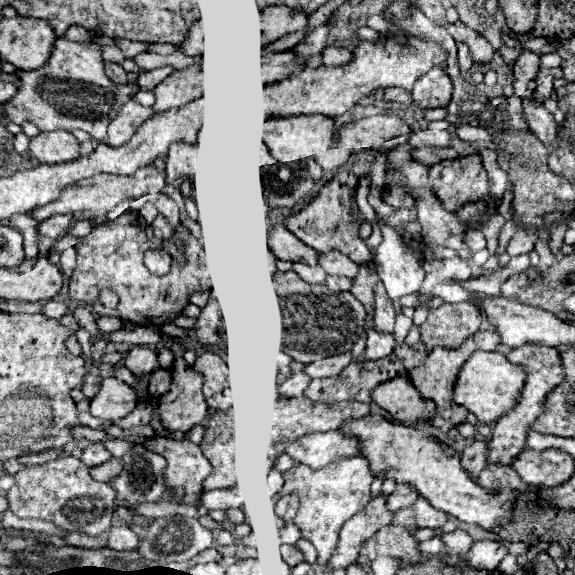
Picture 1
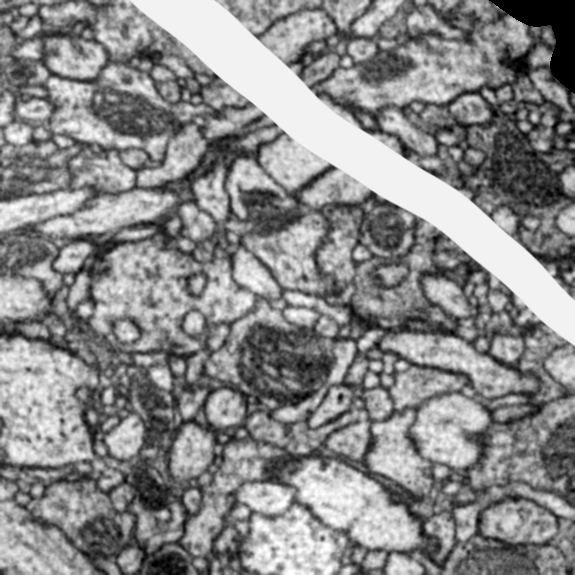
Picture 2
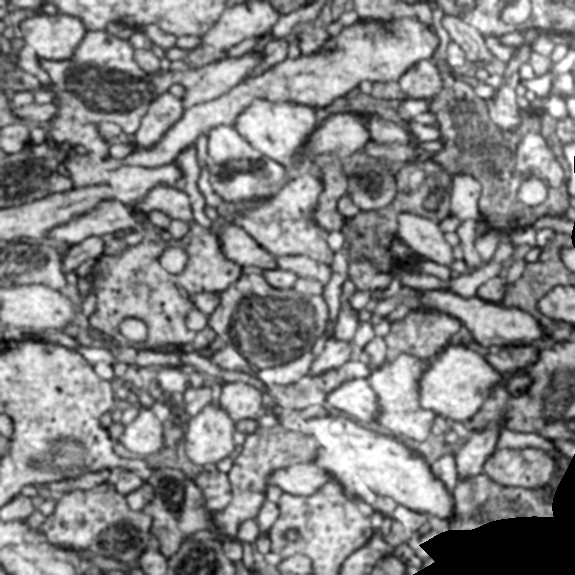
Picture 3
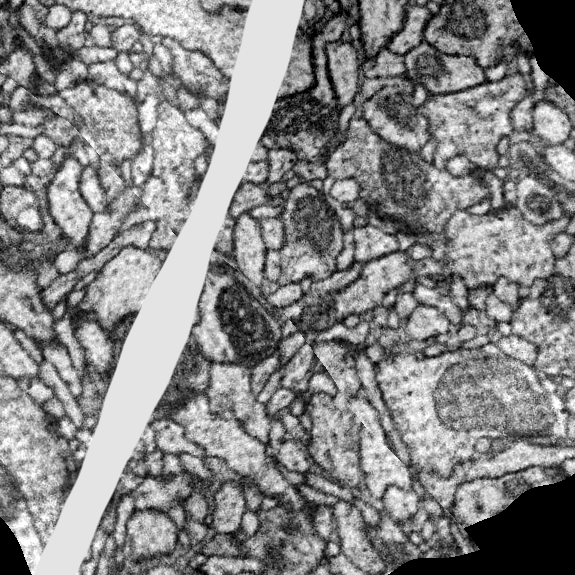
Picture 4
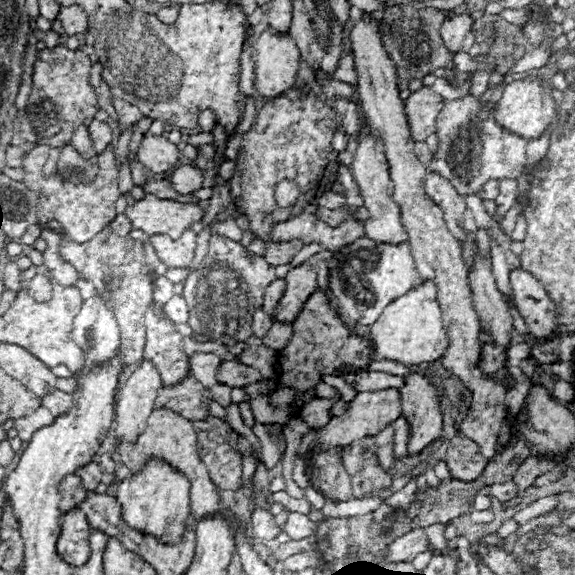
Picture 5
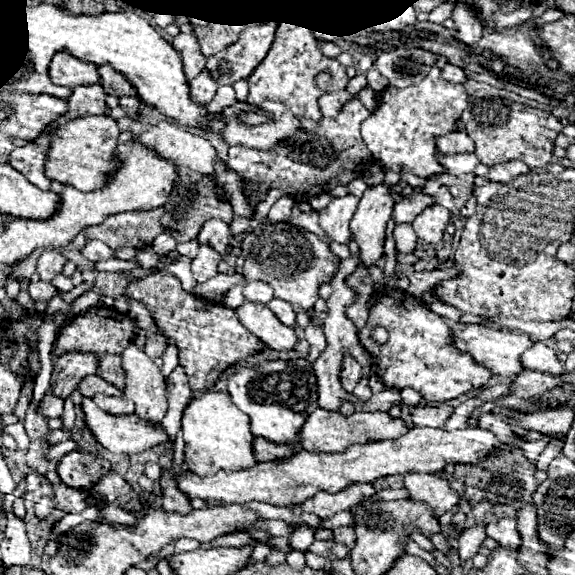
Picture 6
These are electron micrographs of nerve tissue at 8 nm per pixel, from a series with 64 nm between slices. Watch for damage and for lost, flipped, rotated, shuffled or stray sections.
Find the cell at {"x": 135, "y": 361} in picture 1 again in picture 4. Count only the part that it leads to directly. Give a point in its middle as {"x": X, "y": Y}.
{"x": 404, "y": 303}

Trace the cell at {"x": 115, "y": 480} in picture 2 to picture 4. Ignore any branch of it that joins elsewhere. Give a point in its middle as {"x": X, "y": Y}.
{"x": 498, "y": 310}

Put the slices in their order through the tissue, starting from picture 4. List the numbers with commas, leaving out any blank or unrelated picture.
4, 6, 5, 1, 3, 2

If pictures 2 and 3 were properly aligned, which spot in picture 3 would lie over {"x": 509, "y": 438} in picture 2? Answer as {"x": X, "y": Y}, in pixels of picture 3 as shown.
{"x": 502, "y": 385}

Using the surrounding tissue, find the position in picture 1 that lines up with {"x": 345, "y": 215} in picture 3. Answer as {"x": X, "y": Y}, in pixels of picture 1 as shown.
{"x": 369, "y": 212}

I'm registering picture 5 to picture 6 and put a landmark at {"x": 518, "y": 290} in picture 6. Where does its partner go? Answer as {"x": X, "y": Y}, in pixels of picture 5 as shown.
{"x": 214, "y": 62}

